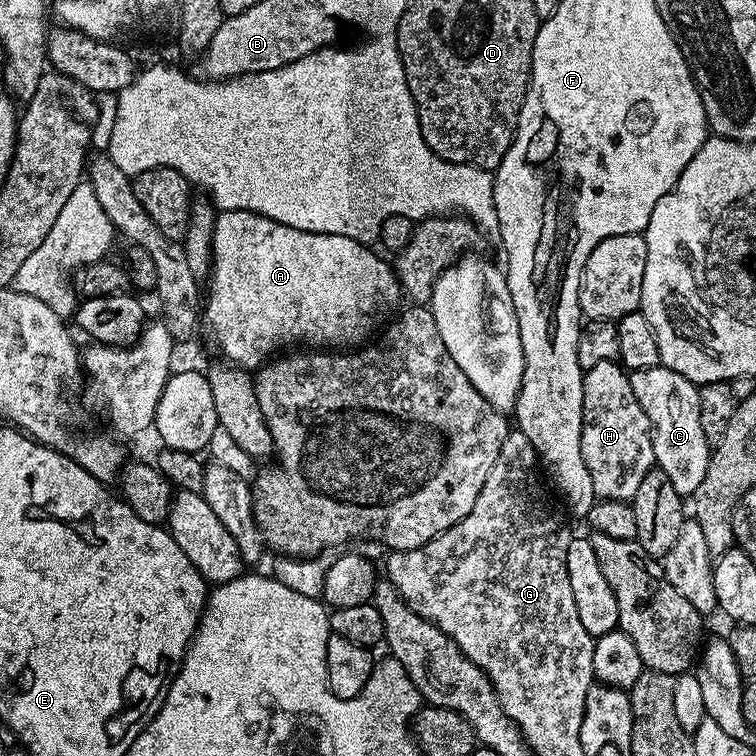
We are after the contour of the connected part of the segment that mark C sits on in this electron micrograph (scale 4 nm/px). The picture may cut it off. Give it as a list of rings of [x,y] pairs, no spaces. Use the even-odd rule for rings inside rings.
[[[663,366],[638,370],[629,375],[628,381],[634,390],[634,398],[638,398],[642,410],[646,410],[646,418],[650,418],[652,423],[655,467],[663,472],[664,477],[670,482],[670,486],[674,486],[674,490],[678,490],[680,497],[692,497],[698,490],[702,478],[706,476],[706,466],[710,455],[710,441],[704,436],[700,418],[700,388],[682,374]]]

